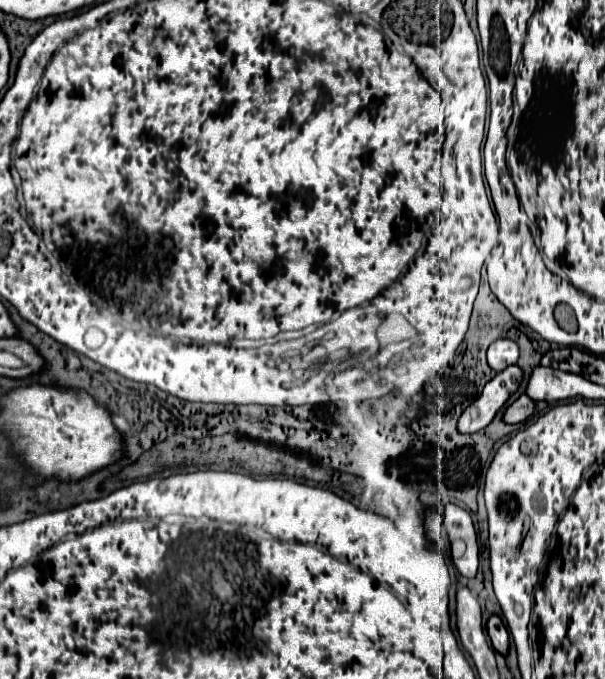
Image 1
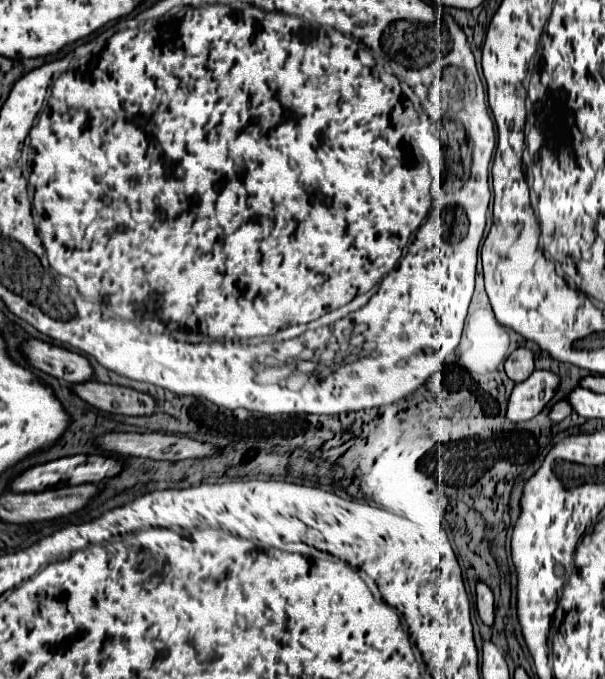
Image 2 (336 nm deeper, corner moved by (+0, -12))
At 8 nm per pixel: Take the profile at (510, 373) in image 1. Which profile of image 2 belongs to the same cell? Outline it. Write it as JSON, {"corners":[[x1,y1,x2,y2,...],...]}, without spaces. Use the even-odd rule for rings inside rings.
{"corners":[[535,370,525,382,515,384,507,404,507,420,523,422,537,416,553,398,557,384,559,376,547,370]]}

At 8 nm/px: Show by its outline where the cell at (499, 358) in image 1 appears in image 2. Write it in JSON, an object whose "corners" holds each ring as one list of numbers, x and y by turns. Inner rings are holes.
{"corners":[[517,348,505,362,505,372,513,382,523,382,535,370,533,352,527,348]]}

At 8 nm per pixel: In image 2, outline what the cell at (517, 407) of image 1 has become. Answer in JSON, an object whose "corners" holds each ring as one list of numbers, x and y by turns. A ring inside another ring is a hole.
{"corners":[[557,402,557,404,553,404,551,406,551,410,549,410,549,420,551,422,561,422,563,418,567,418,571,414,571,406,569,406,569,402]]}

